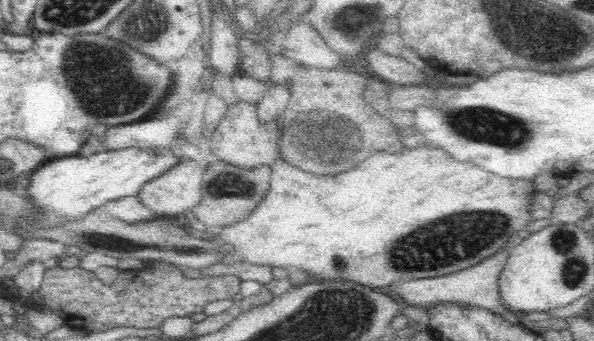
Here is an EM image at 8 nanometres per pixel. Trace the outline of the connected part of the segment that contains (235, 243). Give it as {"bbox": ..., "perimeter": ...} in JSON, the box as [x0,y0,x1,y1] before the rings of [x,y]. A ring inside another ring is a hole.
{"bbox":[213,146,537,287],"perimeter":[[[423,146],[399,154],[377,152],[353,170],[335,176],[307,174],[281,158],[275,162],[271,188],[263,202],[251,216],[221,228],[221,232],[213,236],[233,247],[229,256],[222,258],[223,264],[248,262],[287,270],[297,268],[305,270],[314,280],[348,280],[363,286],[381,287],[395,281],[435,278],[469,268],[505,249],[509,238],[526,230],[527,223],[533,219],[531,198],[537,194],[534,181],[499,178],[475,164],[457,162],[439,148]],[[495,216],[501,216],[503,222],[497,222]]]}

